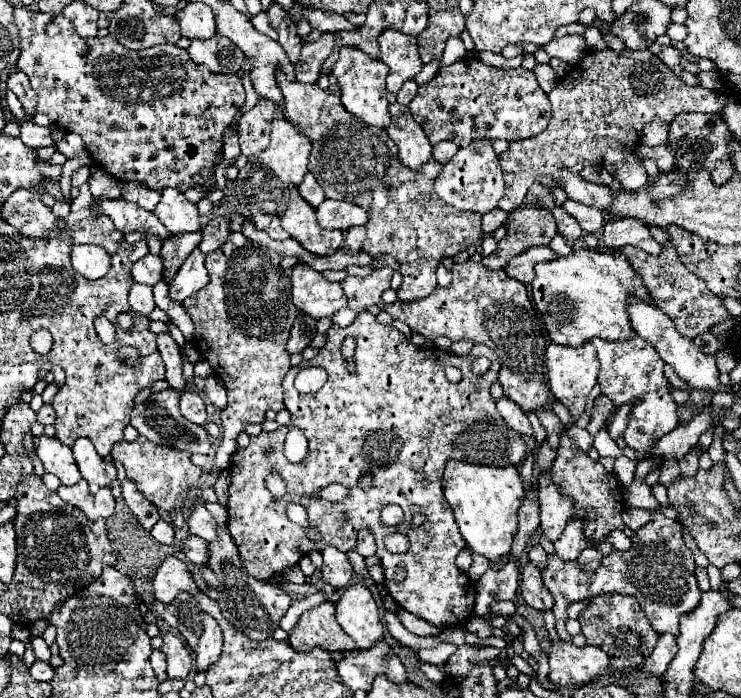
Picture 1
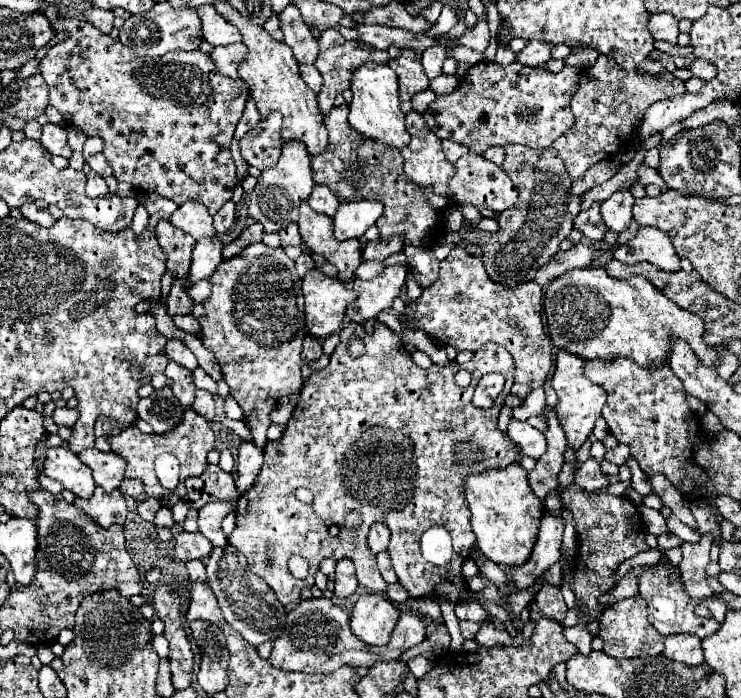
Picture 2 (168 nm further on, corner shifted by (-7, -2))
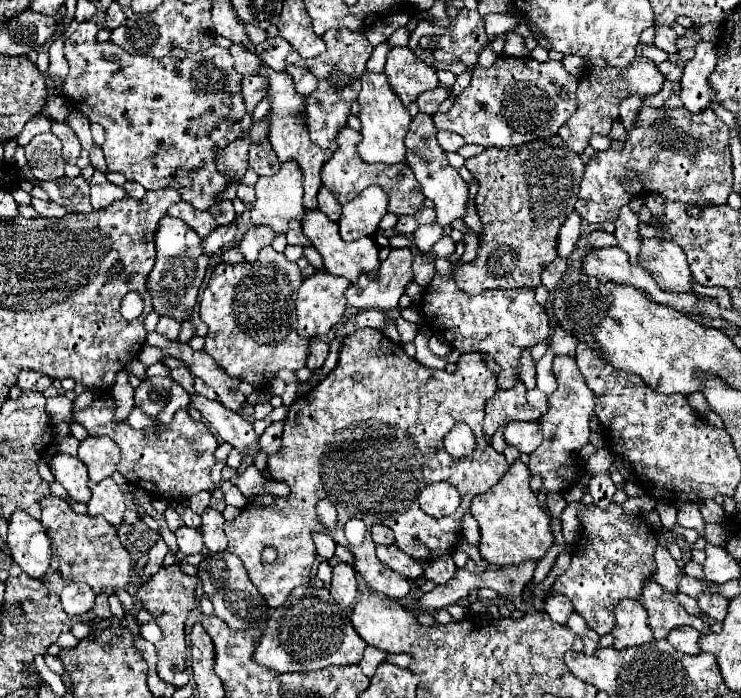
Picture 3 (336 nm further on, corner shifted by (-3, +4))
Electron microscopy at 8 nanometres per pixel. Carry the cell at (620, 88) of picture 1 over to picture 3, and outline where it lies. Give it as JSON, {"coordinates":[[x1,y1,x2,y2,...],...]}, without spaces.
{"coordinates":[[636,58,632,64,626,68,590,68,582,74,580,84,578,84,578,110,570,116,570,120,558,130,562,140,568,144,570,150,576,154,582,154,582,150,588,146,588,138,592,134,608,134,612,128,612,122,618,118,618,106,624,98,640,94,640,96,652,96,662,90,664,76,658,72,656,64,646,58]]}

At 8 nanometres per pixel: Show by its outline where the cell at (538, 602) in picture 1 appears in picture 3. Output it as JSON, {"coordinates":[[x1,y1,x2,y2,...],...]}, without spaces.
{"coordinates":[[556,594,556,596,550,596,546,602,544,602,544,610,550,614,550,618,558,624,566,624,568,622,568,616,574,612,570,600,566,600,566,596,562,594]]}

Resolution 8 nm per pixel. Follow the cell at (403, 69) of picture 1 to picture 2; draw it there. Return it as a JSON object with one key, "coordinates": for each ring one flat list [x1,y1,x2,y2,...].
{"coordinates":[[402,50,402,54,390,60,388,66,398,74,400,100,410,100,416,92,422,92,430,86,422,68,422,54,416,50]]}

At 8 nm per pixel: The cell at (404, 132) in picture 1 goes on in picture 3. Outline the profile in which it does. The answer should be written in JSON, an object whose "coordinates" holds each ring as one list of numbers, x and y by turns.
{"coordinates":[[418,114,412,118,412,124,408,128,406,134,406,164,412,168,412,172,416,174,416,180,422,186,422,192,426,198,430,198,434,202,434,210,438,214,438,224,440,226,452,226,454,220,462,220,468,214,468,184,460,178,458,170,454,170,446,156,444,150,440,148,438,140,436,140,436,128,432,122,432,116,428,114]]}

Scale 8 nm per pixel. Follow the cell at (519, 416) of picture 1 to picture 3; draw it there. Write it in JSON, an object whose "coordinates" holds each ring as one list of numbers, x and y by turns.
{"coordinates":[[510,422,504,428,504,440,518,452,532,454,542,444,542,432,538,422]]}

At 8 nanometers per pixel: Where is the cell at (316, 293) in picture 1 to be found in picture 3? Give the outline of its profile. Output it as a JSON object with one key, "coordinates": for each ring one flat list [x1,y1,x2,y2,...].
{"coordinates":[[316,272,308,278,304,278,298,298,296,298,296,318,298,318,298,334,302,338,316,338,316,336,326,336,334,326,340,324,344,310,346,310,346,296,344,292,348,290,350,280,340,278,340,276,330,276,328,272]]}

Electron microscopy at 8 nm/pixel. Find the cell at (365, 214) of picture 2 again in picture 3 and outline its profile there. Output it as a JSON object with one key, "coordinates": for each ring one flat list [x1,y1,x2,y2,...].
{"coordinates":[[378,186,366,188,354,200,342,208,342,218,338,222,340,236,346,242,354,242,362,236,372,236,384,214,388,212,388,196]]}

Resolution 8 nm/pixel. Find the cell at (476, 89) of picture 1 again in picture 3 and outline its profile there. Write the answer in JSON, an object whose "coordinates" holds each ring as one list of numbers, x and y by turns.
{"coordinates":[[498,56,494,66,472,70,470,86,456,98,454,106,446,114,434,114,434,126,438,130,448,130,460,134,468,144,480,144,484,148,510,148,518,144,526,144,530,140,554,136,562,124,576,112,576,88,578,78,568,74,562,62,538,62,534,58,514,58,514,56]]}

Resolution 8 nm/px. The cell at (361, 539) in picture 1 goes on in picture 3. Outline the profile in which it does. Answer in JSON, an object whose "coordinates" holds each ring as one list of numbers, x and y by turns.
{"coordinates":[[374,524,372,530,370,530,370,534,372,534,372,540,376,544,384,544,384,546,392,546,394,544,394,534,384,524]]}

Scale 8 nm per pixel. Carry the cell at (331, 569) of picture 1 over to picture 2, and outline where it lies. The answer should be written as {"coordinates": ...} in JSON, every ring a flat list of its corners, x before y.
{"coordinates":[[342,558,336,562,336,572,334,572,334,594,338,598,346,598,354,594,358,588,358,580,354,574,354,564,348,558]]}

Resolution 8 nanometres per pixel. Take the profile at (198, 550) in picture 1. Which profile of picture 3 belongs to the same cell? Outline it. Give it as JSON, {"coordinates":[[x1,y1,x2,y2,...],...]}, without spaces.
{"coordinates":[[178,528,176,532,176,540,178,540,178,548,184,552,184,554,196,554,196,552,202,552,204,548,204,540,202,540,202,534,196,530,196,528]]}

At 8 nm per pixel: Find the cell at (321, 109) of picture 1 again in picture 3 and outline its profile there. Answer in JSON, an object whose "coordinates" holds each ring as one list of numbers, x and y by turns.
{"coordinates":[[344,128,336,140,338,140,338,150,322,168,322,184,338,198,340,204,346,204,348,200,352,200,356,194,360,194,368,186,380,186,390,198,388,212,392,212,396,216,404,216,404,214,416,214,418,210,424,208,422,190,418,188,418,180,414,178,414,172,410,172,408,164,400,162,394,166,384,166,384,164,362,162,358,156,358,150,356,150,360,132,356,132,352,128]]}

